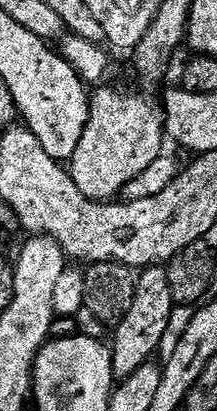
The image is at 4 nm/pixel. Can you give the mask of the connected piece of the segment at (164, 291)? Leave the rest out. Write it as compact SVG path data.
M164 266L145 268L135 277L136 293L130 310L127 310L120 323L115 325L110 336L112 350L112 374L117 381L130 378L138 366L149 363L159 353L162 334L169 325L171 312L175 310L176 303L170 294L170 278L168 269Z

